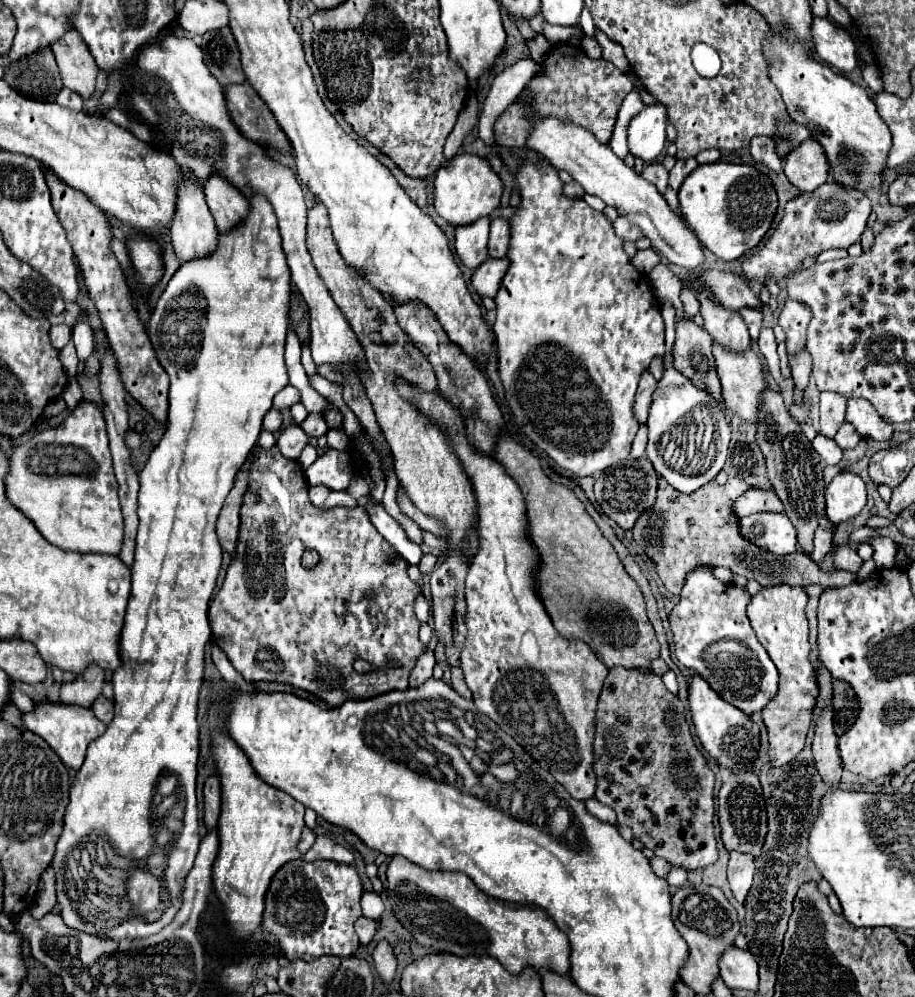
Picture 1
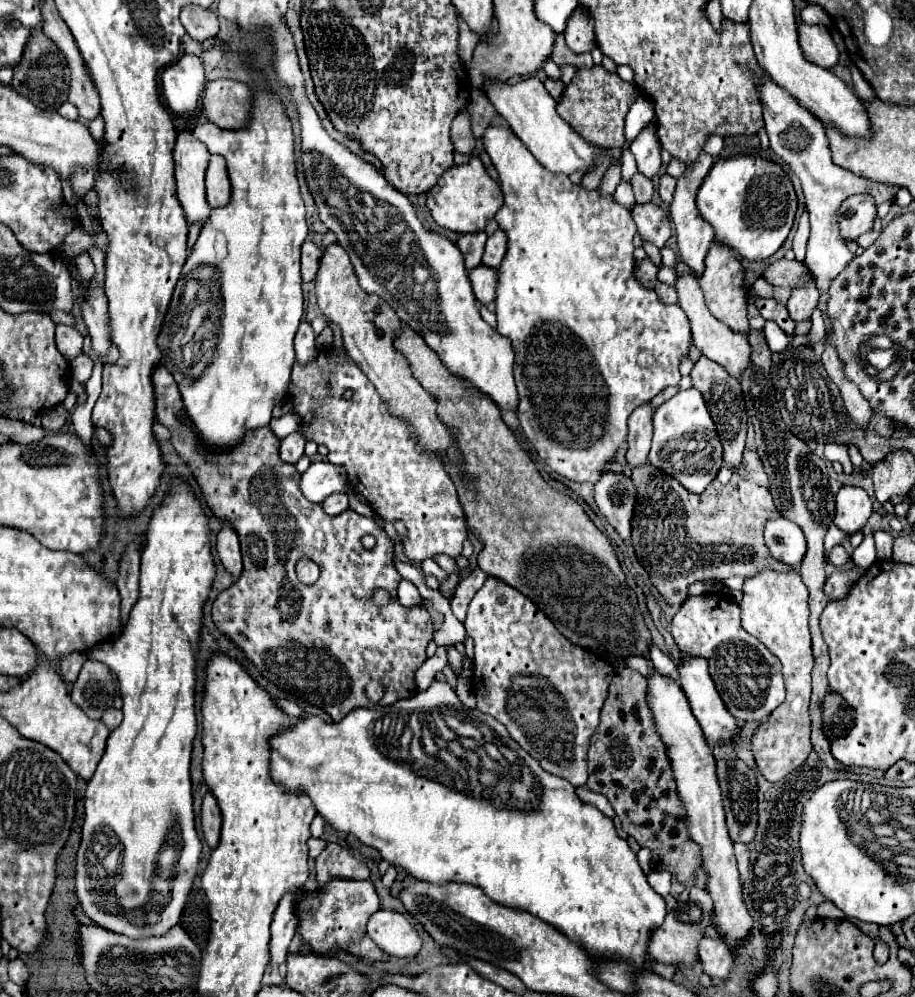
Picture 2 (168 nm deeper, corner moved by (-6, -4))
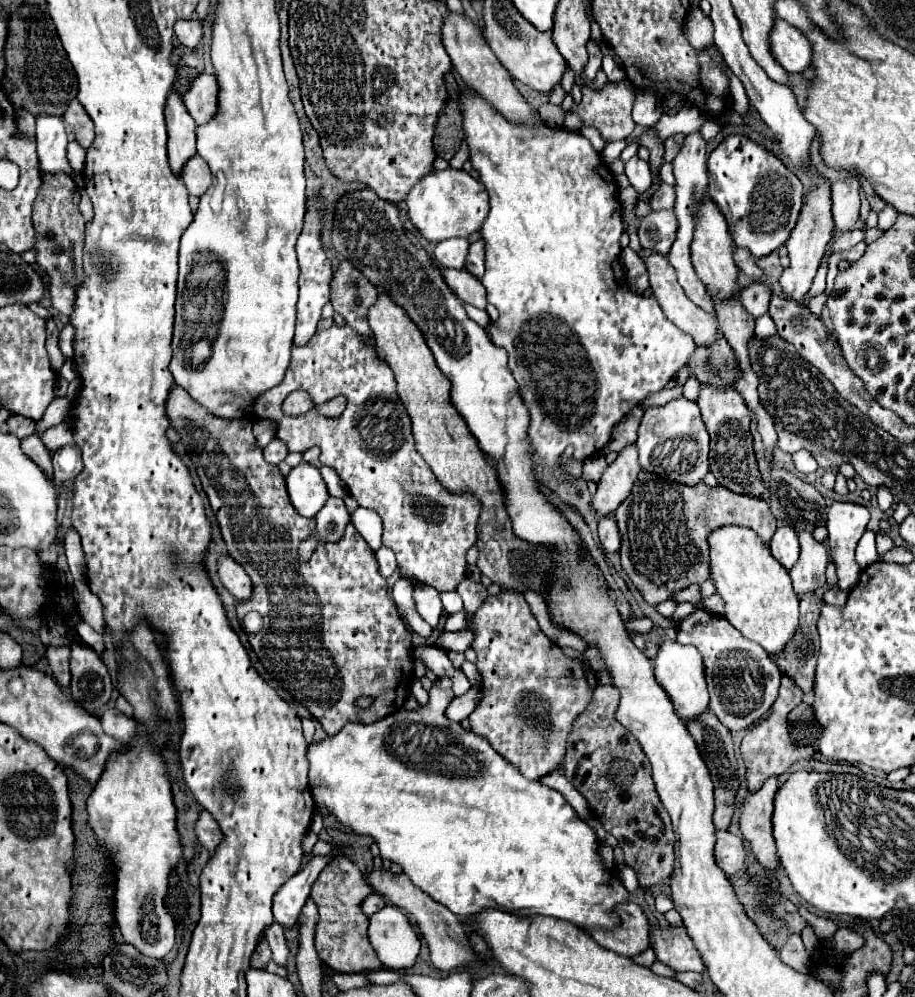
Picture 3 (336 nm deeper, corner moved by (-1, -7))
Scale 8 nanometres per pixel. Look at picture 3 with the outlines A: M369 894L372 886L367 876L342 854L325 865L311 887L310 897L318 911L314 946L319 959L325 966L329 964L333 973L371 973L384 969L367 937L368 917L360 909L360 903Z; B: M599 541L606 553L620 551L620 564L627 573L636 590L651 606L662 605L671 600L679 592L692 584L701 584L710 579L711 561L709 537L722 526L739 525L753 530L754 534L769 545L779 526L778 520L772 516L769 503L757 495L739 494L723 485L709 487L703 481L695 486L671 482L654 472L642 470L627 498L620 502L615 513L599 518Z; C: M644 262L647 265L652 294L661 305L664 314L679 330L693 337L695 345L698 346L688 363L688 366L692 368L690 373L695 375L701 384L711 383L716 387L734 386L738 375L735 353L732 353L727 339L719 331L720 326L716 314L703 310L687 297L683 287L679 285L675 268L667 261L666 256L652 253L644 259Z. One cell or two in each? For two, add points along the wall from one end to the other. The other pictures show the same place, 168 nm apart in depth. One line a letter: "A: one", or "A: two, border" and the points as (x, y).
A: one
B: two, border (614, 513), (620, 536), (620, 550)
C: two, border (720, 334), (714, 345), (698, 347)

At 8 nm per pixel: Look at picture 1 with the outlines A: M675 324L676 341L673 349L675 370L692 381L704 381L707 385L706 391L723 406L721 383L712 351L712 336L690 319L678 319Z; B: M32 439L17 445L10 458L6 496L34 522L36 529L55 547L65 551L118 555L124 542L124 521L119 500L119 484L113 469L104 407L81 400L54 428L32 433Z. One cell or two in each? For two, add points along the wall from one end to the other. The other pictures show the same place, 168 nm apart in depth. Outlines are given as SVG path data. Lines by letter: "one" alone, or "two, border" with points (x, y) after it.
A: one
B: one

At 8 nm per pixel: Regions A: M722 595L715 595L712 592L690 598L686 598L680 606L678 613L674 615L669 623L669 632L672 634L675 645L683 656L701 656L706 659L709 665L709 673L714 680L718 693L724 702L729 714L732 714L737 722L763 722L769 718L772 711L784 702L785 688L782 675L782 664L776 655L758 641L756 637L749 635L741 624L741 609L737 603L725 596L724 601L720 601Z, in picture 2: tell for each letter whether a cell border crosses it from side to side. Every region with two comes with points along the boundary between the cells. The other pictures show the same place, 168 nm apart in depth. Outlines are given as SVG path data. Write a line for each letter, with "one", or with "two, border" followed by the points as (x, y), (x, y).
A: one

